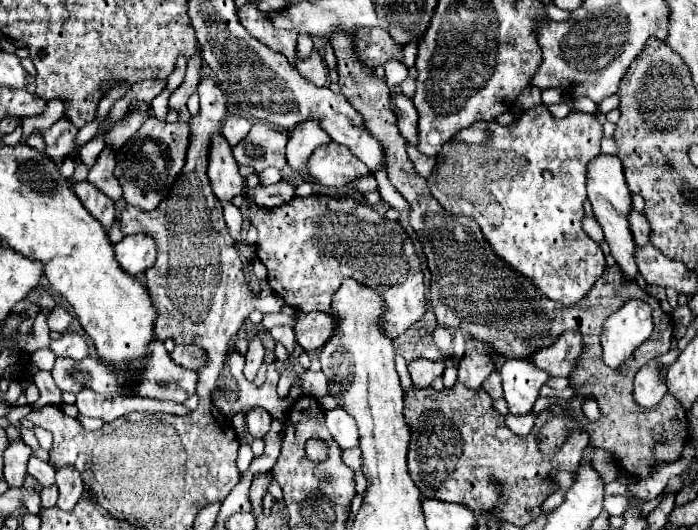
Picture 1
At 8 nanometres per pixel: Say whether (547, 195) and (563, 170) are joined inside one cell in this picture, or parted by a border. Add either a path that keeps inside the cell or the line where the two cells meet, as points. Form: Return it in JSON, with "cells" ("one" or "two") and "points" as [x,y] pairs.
{"cells":"one","points":[[554,184]]}

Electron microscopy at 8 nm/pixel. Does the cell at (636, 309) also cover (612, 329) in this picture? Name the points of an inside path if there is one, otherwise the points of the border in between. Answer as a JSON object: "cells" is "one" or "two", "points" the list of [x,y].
{"cells":"one","points":[[631,314],[625,329]]}

